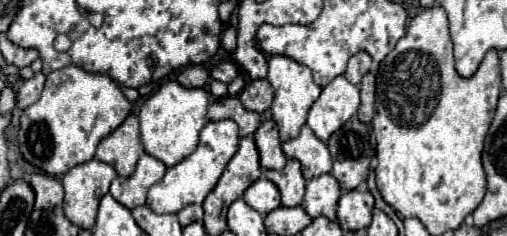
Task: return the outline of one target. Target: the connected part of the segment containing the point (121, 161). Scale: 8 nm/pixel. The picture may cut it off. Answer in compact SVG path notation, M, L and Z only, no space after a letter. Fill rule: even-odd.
M130 114L110 136L106 136L96 150L96 160L110 164L120 176L130 176L144 152L138 136L138 116Z

